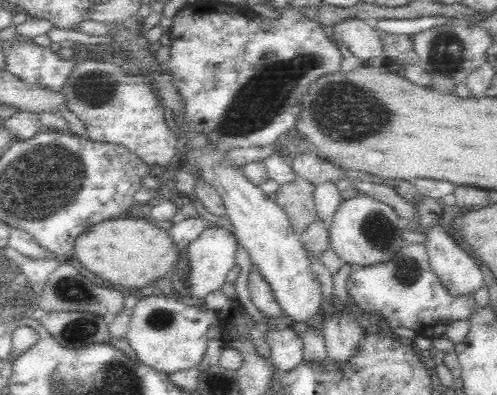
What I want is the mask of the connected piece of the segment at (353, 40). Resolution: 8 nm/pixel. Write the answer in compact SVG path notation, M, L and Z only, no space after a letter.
M345 18L331 25L333 36L343 42L349 53L366 62L382 54L382 41L373 21L366 18Z

